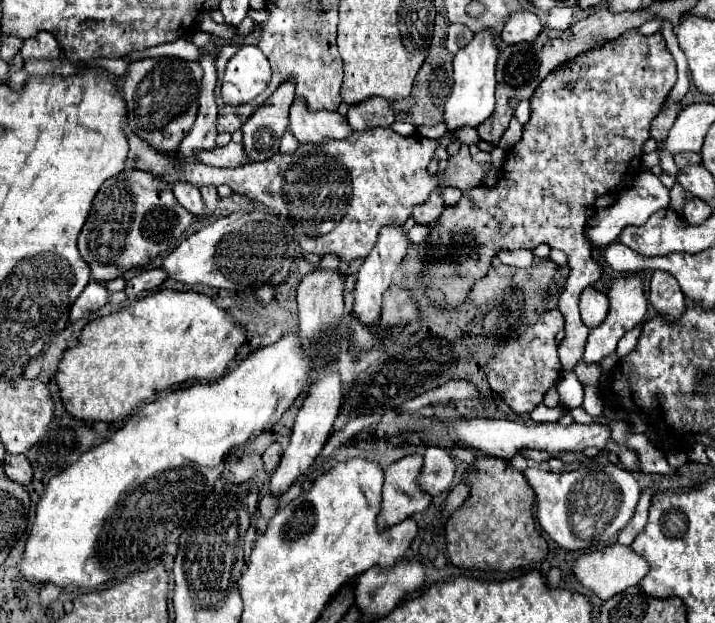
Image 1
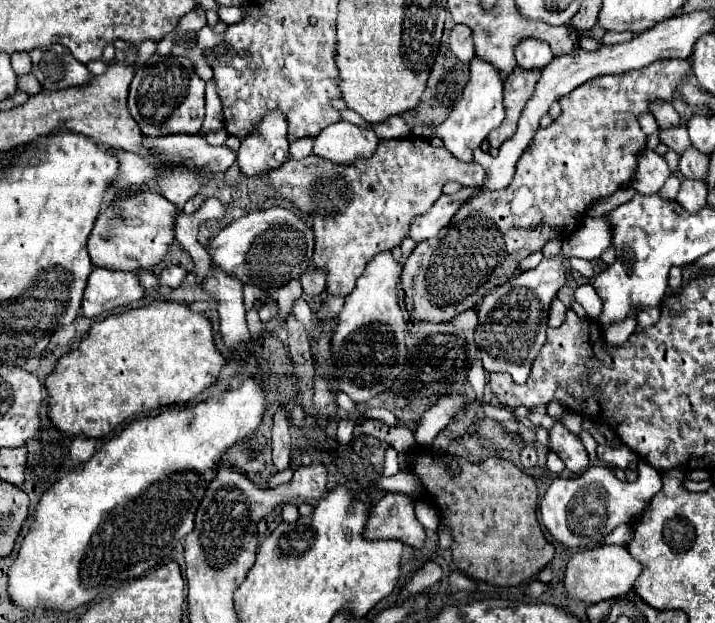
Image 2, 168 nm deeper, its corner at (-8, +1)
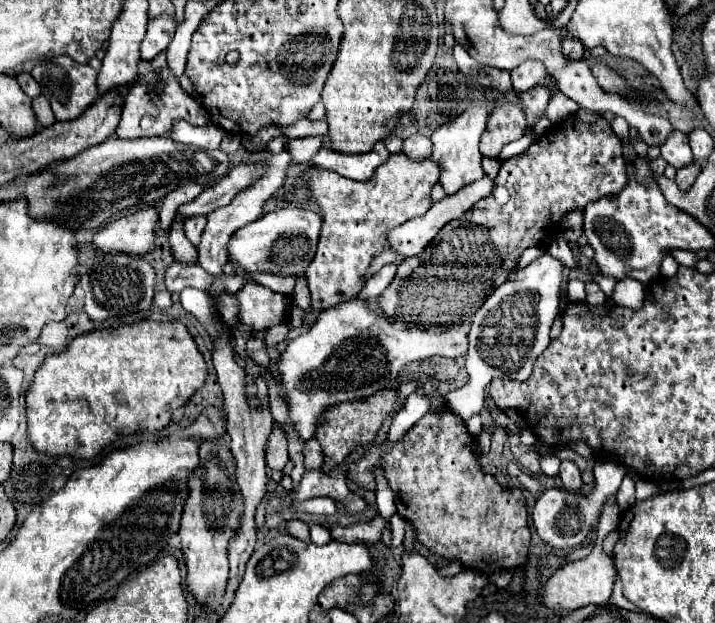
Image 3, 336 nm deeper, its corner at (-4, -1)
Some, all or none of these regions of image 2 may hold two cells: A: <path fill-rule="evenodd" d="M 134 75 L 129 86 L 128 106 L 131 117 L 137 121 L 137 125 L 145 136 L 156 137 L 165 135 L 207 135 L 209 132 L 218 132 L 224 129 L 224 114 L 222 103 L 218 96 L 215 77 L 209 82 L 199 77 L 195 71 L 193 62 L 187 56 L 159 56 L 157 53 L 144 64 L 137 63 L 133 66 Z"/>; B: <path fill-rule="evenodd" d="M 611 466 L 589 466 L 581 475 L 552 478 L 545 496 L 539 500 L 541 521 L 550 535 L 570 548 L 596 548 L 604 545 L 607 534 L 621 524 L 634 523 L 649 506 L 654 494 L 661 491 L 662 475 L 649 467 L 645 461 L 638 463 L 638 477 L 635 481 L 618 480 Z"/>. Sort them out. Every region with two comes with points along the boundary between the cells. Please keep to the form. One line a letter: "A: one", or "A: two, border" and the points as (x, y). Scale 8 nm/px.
A: two, border (206, 82), (205, 109), (200, 127), (201, 132)
B: one

